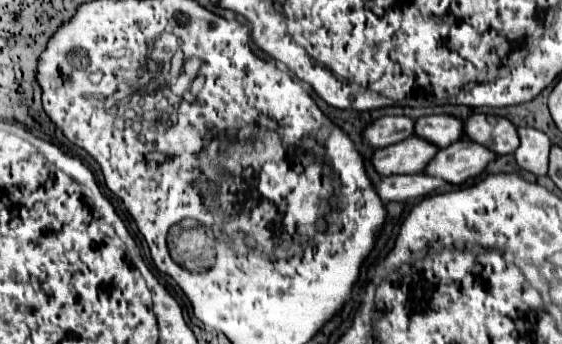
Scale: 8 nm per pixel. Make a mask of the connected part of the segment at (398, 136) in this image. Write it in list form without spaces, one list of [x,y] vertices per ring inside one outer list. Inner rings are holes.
[[[383,116],[369,124],[363,132],[365,140],[373,148],[383,148],[389,144],[397,144],[409,136],[413,136],[413,118],[409,116]]]

